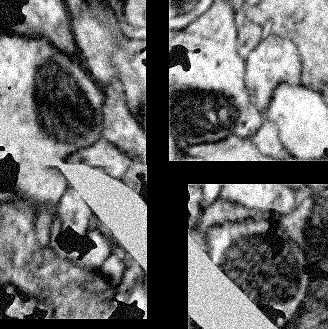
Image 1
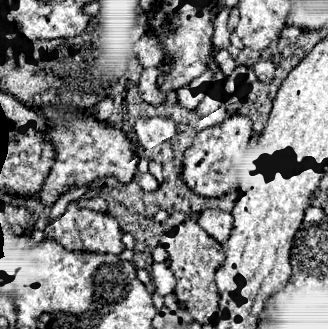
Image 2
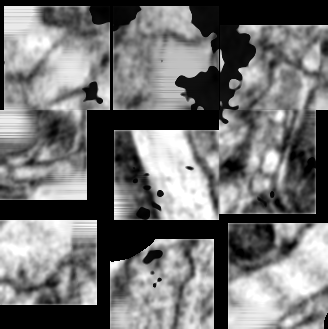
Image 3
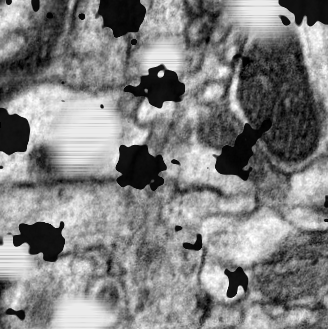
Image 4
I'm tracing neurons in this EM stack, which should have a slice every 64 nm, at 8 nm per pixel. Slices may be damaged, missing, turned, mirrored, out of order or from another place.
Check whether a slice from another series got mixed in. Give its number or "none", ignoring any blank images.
2

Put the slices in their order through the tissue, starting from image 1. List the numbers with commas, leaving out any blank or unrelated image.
1, 4, 3

